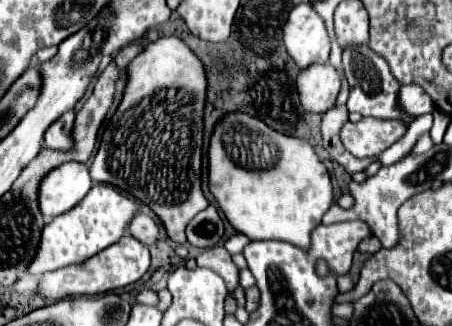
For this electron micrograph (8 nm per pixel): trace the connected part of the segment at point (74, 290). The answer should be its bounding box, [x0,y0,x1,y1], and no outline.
[37,234,151,300]

